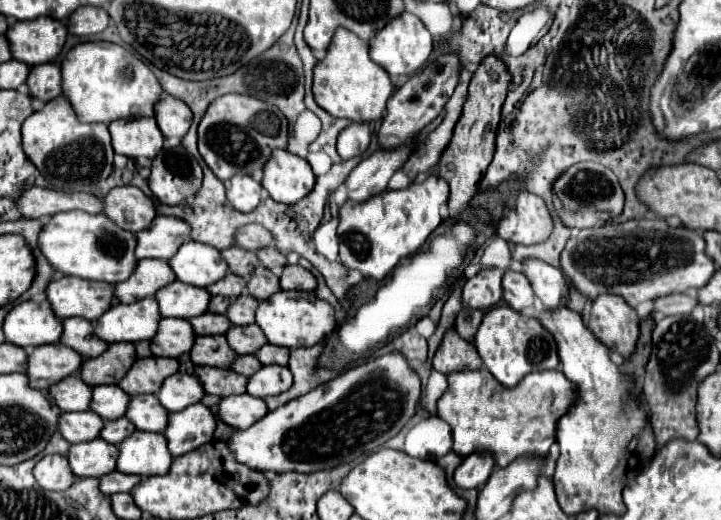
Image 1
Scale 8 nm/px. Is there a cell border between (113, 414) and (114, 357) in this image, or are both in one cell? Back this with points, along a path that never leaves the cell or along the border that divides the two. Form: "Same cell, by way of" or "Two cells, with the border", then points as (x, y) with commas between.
Two cells, with the border (94, 387), (113, 384), (118, 385)

